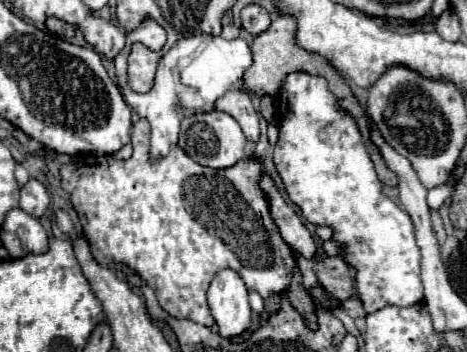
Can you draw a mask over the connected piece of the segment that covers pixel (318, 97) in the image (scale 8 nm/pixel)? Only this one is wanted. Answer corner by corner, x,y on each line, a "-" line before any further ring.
305,71
289,73
277,95
279,141
275,145
273,161
283,179
289,199
303,211
303,217
313,225
327,225
333,229
331,241
343,245
341,259
355,267
355,291
365,313
375,313
387,305
409,307
423,299
423,285
419,277
421,253
413,235
413,221
397,207
393,199
381,193
383,183
375,173
375,165
367,153
361,131
355,119
339,107
339,99
329,91
325,77
309,75

